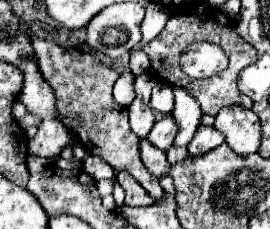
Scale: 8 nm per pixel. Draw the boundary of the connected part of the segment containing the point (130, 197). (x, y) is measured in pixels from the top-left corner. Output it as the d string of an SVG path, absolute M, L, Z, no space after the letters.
M117 172L117 180L125 190L125 204L127 206L151 206L153 198L147 196L143 186L137 184L137 180L129 172Z

